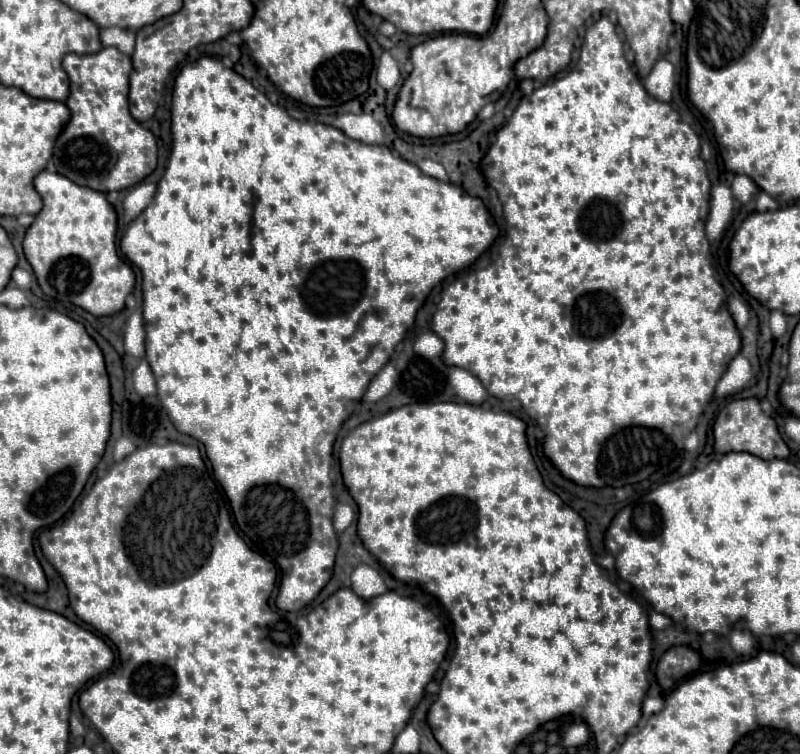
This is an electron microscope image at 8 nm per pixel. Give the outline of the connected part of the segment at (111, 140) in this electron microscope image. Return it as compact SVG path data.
M104 47L92 55L68 53L62 67L70 77L70 95L66 99L70 121L54 147L52 163L56 171L76 185L102 193L138 185L156 169L156 139L128 111L130 57L116 47Z

